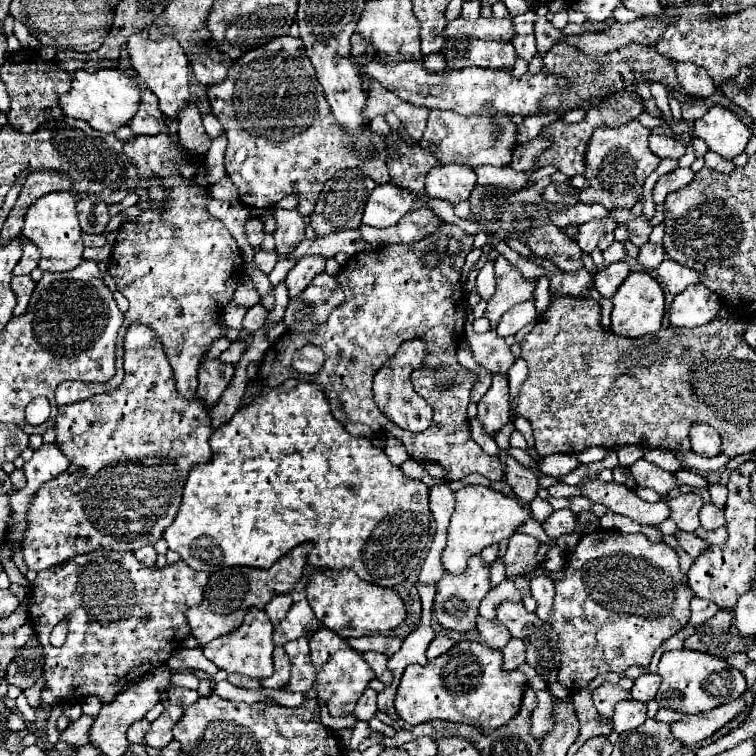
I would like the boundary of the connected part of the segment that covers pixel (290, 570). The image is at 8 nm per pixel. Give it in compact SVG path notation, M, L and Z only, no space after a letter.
M302 543L288 551L284 557L280 557L270 569L252 569L252 567L226 567L210 575L206 587L204 587L204 601L202 605L186 611L186 621L192 631L192 635L198 639L200 645L206 645L208 641L232 633L242 625L244 615L250 611L250 607L264 609L266 603L282 593L290 593L296 585L296 581L302 577L302 569L306 565L306 557L314 545Z

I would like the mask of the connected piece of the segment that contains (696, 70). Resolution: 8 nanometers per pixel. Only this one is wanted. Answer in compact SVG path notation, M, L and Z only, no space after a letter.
M678 63L676 73L678 73L678 81L680 81L684 93L688 93L692 97L706 99L716 91L716 85L714 85L712 77L706 73L706 69L702 69L694 63Z

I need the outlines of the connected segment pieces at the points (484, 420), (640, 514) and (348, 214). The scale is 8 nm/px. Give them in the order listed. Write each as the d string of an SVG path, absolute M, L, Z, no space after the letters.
M496 375L492 387L478 403L478 421L484 425L488 435L494 435L510 419L510 389L508 375Z
M582 479L578 487L582 489L582 497L604 505L618 515L630 517L640 525L658 525L670 517L670 509L664 501L642 501L632 489L616 481L604 483L600 479Z
M346 169L346 171L334 173L334 177L324 185L320 199L316 203L316 209L310 215L310 225L316 231L316 237L324 237L344 229L356 229L362 223L366 197L372 193L374 187L376 183L370 177L364 177L360 169Z

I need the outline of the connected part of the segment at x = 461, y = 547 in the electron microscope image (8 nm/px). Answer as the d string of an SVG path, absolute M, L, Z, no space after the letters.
M466 485L456 491L456 507L450 517L448 527L448 545L442 551L442 565L448 573L464 573L466 561L470 555L478 555L484 547L500 543L518 531L530 519L530 511L524 509L514 497L494 491L482 485Z

